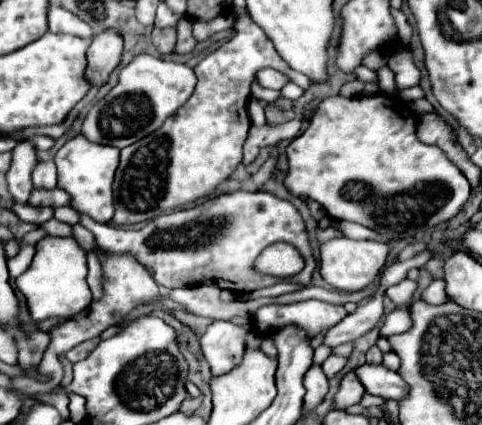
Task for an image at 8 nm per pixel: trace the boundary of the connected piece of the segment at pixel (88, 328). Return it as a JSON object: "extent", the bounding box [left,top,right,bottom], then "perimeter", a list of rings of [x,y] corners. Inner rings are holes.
{"extent":[38,228,158,388],"perimeter":[[[80,228],[74,230],[74,234],[76,234],[76,238],[78,238],[78,244],[80,244],[88,254],[94,252],[94,254],[98,256],[100,264],[102,264],[102,272],[104,272],[104,274],[102,274],[102,290],[104,290],[104,294],[102,294],[102,300],[92,302],[88,310],[78,312],[78,316],[72,316],[70,320],[64,320],[62,324],[54,326],[54,328],[48,332],[48,334],[50,334],[50,346],[48,346],[46,354],[44,354],[44,358],[42,358],[38,370],[40,370],[42,374],[52,374],[52,382],[50,382],[52,388],[62,382],[62,366],[60,366],[60,362],[58,362],[58,354],[60,354],[60,352],[68,352],[68,350],[74,348],[76,344],[80,344],[80,342],[84,342],[84,340],[88,340],[88,338],[100,336],[102,330],[106,330],[106,328],[118,324],[134,306],[138,306],[138,304],[142,304],[142,302],[148,302],[148,300],[152,300],[152,298],[158,296],[158,284],[154,282],[154,278],[150,276],[150,272],[148,272],[142,264],[138,264],[138,260],[134,260],[134,256],[110,256],[110,254],[106,254],[102,248],[98,248],[98,244],[96,244],[96,240],[94,240],[92,234],[88,234],[88,232],[84,234],[84,232],[86,232],[86,230],[80,230]]]}

